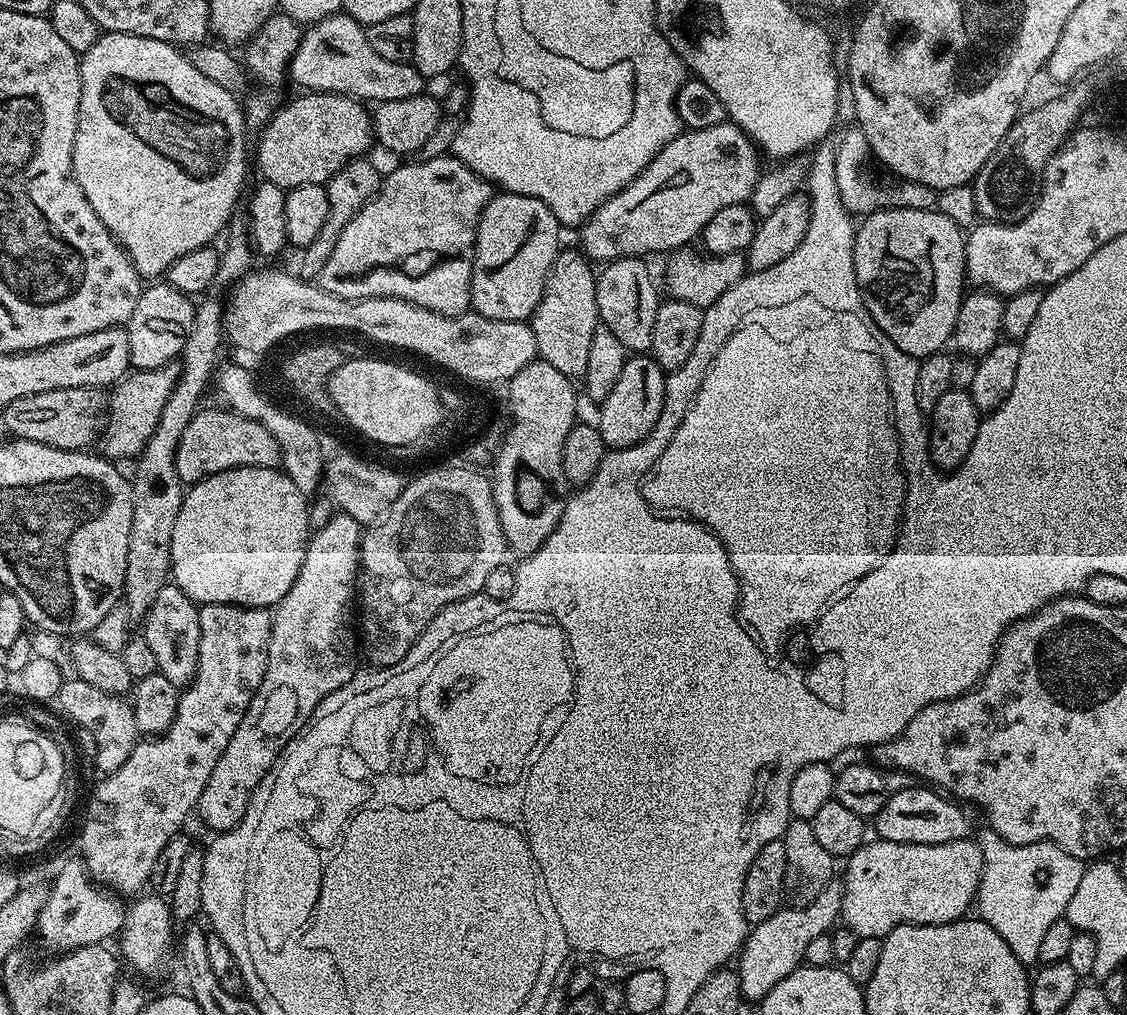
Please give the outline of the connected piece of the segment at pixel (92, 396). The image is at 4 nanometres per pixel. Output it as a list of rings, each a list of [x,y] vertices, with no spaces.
[[[59,388],[46,390],[38,394],[30,394],[22,398],[14,398],[2,410],[4,424],[12,431],[11,435],[18,440],[29,440],[55,448],[65,448],[68,452],[78,452],[87,449],[88,444],[97,443],[98,433],[105,427],[106,396],[98,388]]]

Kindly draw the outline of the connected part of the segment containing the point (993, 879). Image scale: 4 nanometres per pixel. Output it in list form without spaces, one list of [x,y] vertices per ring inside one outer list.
[[[984,830],[978,843],[984,859],[974,901],[975,907],[980,907],[979,919],[996,931],[1023,964],[1035,965],[1046,929],[1067,913],[1070,898],[1082,882],[1085,861],[1066,854],[1057,844],[1011,844],[991,830]]]

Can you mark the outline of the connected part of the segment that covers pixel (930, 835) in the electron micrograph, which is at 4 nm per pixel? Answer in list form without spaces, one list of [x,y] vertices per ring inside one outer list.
[[[909,786],[893,791],[886,806],[878,810],[874,817],[875,835],[881,840],[899,844],[941,844],[951,840],[967,840],[973,835],[972,820],[968,817],[967,810],[969,811],[967,807],[953,802],[947,795],[931,787]]]

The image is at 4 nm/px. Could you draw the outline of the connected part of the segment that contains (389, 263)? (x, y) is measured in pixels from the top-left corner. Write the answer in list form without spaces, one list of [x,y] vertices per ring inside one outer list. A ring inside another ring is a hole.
[[[445,154],[429,160],[417,159],[416,164],[404,164],[396,168],[392,173],[383,177],[380,190],[369,204],[362,206],[358,214],[342,230],[326,266],[318,277],[320,287],[325,288],[330,294],[341,296],[347,300],[375,300],[382,296],[393,296],[399,300],[409,300],[423,308],[434,310],[443,316],[463,316],[469,311],[472,303],[472,259],[476,253],[476,227],[480,221],[482,210],[490,202],[494,195],[493,185],[482,179],[474,170],[470,170],[454,155]]]

